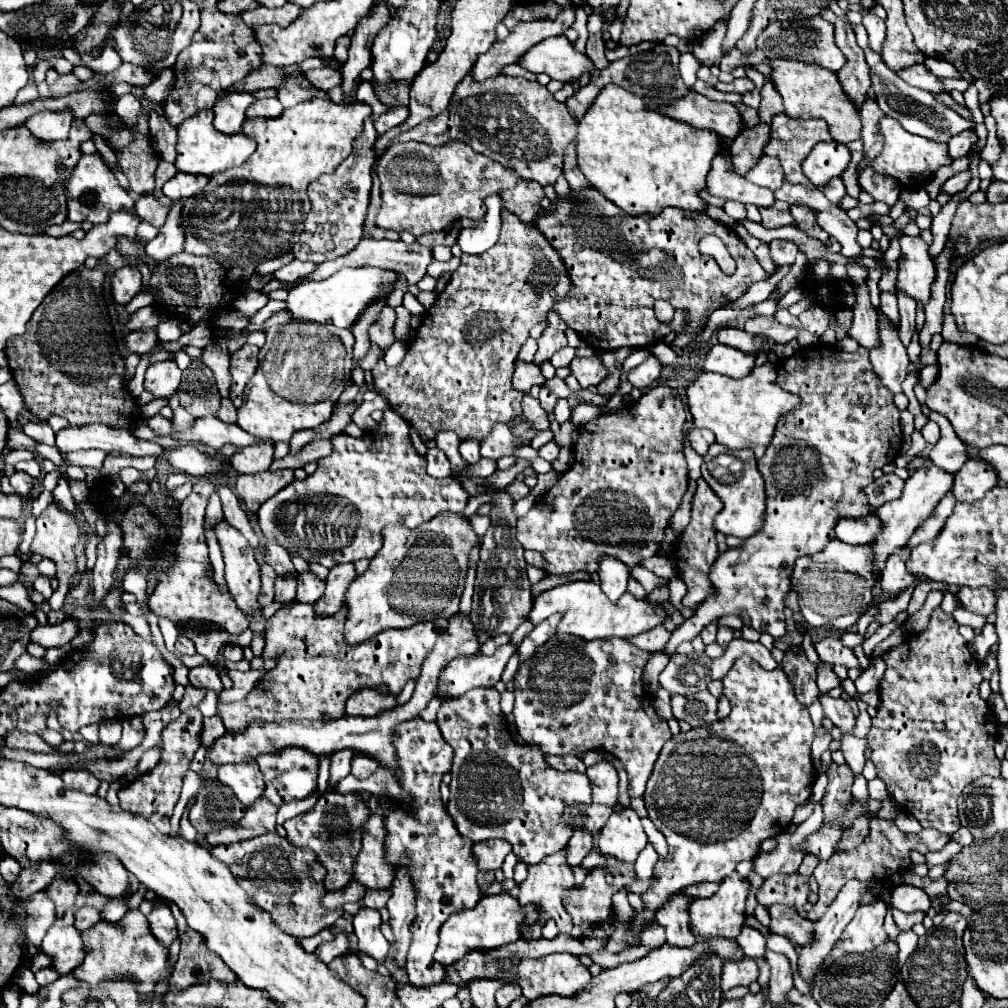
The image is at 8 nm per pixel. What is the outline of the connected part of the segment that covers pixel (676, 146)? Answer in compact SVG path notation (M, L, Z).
M607 85L579 121L577 139L577 161L581 173L627 215L659 215L665 207L677 207L685 213L703 213L707 209L707 203L699 193L707 187L705 179L711 163L723 149L723 141L717 133L699 131L691 125L673 121L655 109L647 109L645 99L619 89L619 85Z

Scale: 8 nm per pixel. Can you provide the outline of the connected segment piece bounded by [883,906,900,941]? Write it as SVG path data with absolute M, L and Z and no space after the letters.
M889 906L887 909L887 914L884 920L884 929L889 937L896 941L898 935L900 934L899 928L896 926L895 921L892 916L892 906Z

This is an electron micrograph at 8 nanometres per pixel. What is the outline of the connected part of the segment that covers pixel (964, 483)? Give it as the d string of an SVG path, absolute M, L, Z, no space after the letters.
M969 459L957 473L955 473L955 485L953 495L957 501L979 501L985 497L989 489L993 489L999 483L999 477L995 469L987 469L989 465L983 459Z

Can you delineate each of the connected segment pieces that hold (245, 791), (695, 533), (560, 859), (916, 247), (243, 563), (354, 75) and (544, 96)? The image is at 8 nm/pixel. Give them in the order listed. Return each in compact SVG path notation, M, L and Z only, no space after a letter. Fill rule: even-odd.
M241 761L241 763L229 763L219 765L219 781L233 789L237 799L249 807L253 801L257 801L263 795L265 783L263 775L259 771L257 761Z
M699 481L697 483L697 493L693 497L693 517L691 517L691 523L689 523L689 527L683 531L683 535L679 539L679 549L675 549L679 577L687 585L687 595L681 601L683 607L695 607L695 605L699 605L699 601L703 601L703 597L707 597L707 593L711 593L709 569L715 563L715 559L719 557L713 521L715 521L715 515L721 509L723 509L723 501L719 501L719 497L715 497L713 489L705 481Z
M561 849L559 853L553 853L553 855L547 855L543 861L535 863L535 865L527 865L527 879L519 885L519 903L521 905L527 905L527 903L535 903L543 909L543 913L539 916L539 919L535 922L535 925L531 925L529 929L525 929L523 933L523 939L527 941L535 941L535 939L541 939L541 924L542 922L553 919L559 929L560 933L570 934L573 923L571 916L565 911L563 903L561 903L561 897L563 893L575 885L575 879L573 879L573 871L567 863L567 849Z
M901 235L901 261L897 287L915 301L927 303L931 297L931 283L935 279L933 261L927 255L927 243L921 237Z
M227 521L217 523L217 525L213 527L213 531L215 531L215 537L217 537L219 547L221 547L221 553L223 553L223 561L225 561L225 581L227 581L229 593L233 595L235 603L239 605L239 609L241 609L243 613L249 615L249 619L251 619L251 629L253 629L255 633L265 631L267 619L261 617L261 607L259 607L259 601L257 601L259 587L261 587L261 579L259 579L259 563L255 561L253 549L249 547L247 539L245 539L235 527L231 527Z
M383 1L383 5L375 5L375 9L371 9L371 17L363 17L363 21L359 21L359 25L355 27L355 33L351 37L351 47L349 47L349 59L343 65L343 91L345 91L345 105L353 103L351 91L355 85L359 85L359 75L363 69L367 69L371 65L371 43L373 37L377 35L377 31L389 21L391 11L387 7L387 3Z
M467 75L455 89L451 97L451 105L439 113L439 117L433 117L431 121L425 121L407 133L401 133L391 143L401 141L421 141L427 145L443 145L447 141L463 141L465 145L471 145L481 155L491 157L493 161L499 161L501 165L511 165L519 177L527 177L529 181L539 181L541 185L553 185L557 181L557 169L563 169L563 151L569 145L569 141L577 135L577 121L567 113L567 107L563 103L557 103L553 93L547 91L547 87L539 85L537 81L527 81L525 77L491 77L487 81L473 81L471 75Z

